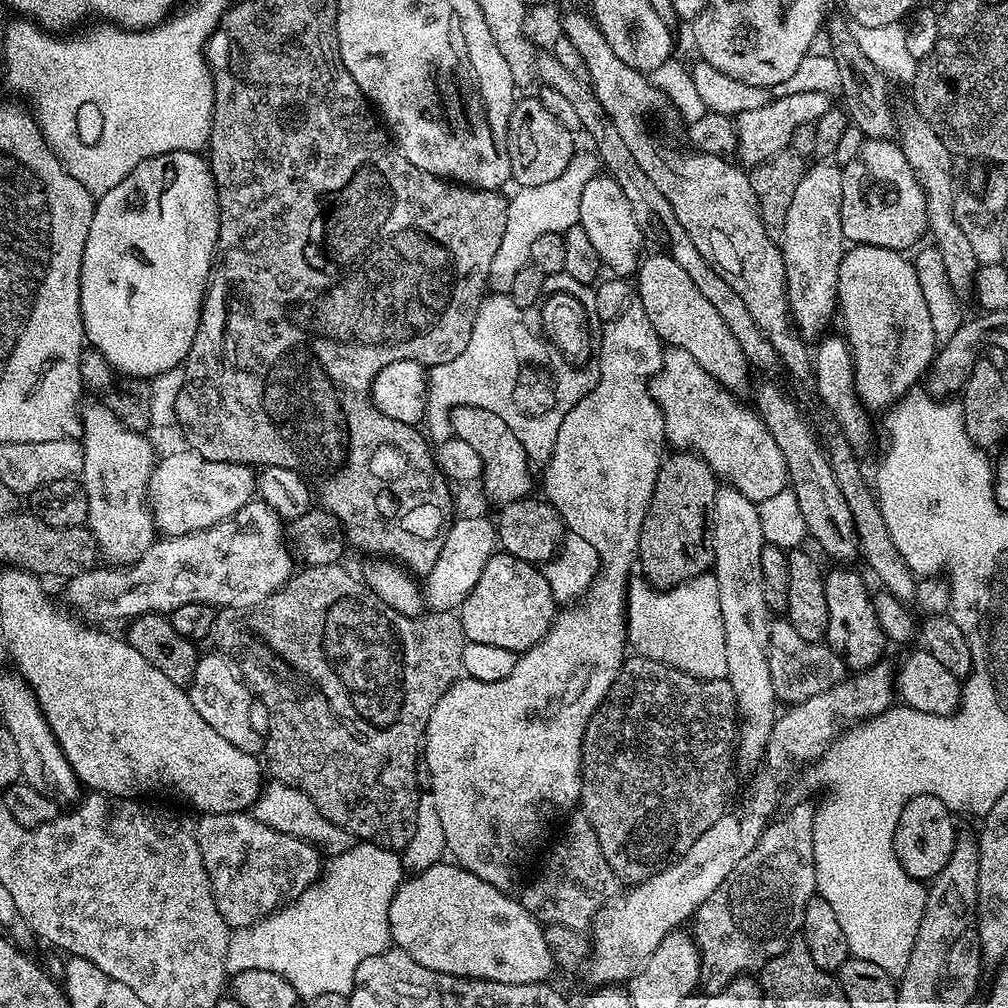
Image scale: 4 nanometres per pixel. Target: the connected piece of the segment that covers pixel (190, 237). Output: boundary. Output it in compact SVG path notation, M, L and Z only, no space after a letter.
M171 152L158 154L154 158L146 158L114 190L95 201L96 209L86 234L86 246L82 250L82 270L80 271L80 318L84 323L84 335L91 347L103 354L106 362L123 377L151 378L162 374L171 368L181 367L188 356L190 346L196 337L200 325L200 309L204 306L204 293L208 291L218 226L220 225L220 211L216 197L216 183L212 177L212 169L200 152Z

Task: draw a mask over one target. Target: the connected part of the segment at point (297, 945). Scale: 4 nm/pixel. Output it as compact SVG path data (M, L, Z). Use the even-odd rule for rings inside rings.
M356 842L344 851L337 851L333 860L323 865L318 879L305 892L287 901L279 910L260 917L246 928L235 929L228 938L225 973L242 970L270 970L286 978L297 997L309 998L320 994L351 993L356 968L366 958L389 947L388 904L402 883L400 860L390 848Z

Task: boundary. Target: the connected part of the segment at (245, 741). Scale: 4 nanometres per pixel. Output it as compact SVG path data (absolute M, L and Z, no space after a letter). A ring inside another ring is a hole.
M201 655L197 659L190 677L190 683L186 688L188 701L192 703L192 708L202 718L202 722L206 722L206 726L213 728L218 734L222 734L222 738L226 738L226 742L230 742L234 746L238 746L238 750L259 753L262 748L262 736L252 725L252 704L254 708L254 697L248 690L247 684L239 679L237 673L230 667L229 661L223 655L216 656Z

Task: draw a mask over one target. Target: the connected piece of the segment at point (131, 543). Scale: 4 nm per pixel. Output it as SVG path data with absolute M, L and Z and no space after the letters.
M101 402L94 404L85 403L79 409L80 430L82 433L82 447L84 461L80 467L79 481L86 494L86 506L88 518L86 527L91 533L101 557L104 556L109 565L123 566L132 564L154 542L154 525L152 513L148 511L146 493L148 491L148 479L158 459L157 453L152 453L152 444L147 440L148 436L127 429L115 417L115 414Z

